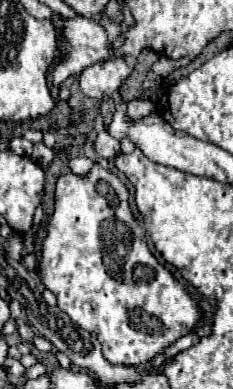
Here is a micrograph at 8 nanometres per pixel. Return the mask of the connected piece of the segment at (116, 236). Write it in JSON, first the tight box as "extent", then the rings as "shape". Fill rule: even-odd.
{"extent":[38,165,204,365],"shape":[[[94,165],[86,179],[80,179],[74,173],[66,173],[58,179],[54,215],[48,223],[48,235],[44,239],[44,251],[38,263],[38,279],[58,297],[58,307],[68,313],[76,325],[98,335],[102,355],[112,365],[146,365],[180,337],[190,335],[204,319],[200,303],[150,253],[144,239],[144,229],[132,215],[128,189],[116,175],[108,173],[100,165]],[[100,181],[112,187],[118,197],[118,207],[110,207],[108,201],[96,191]]]}

